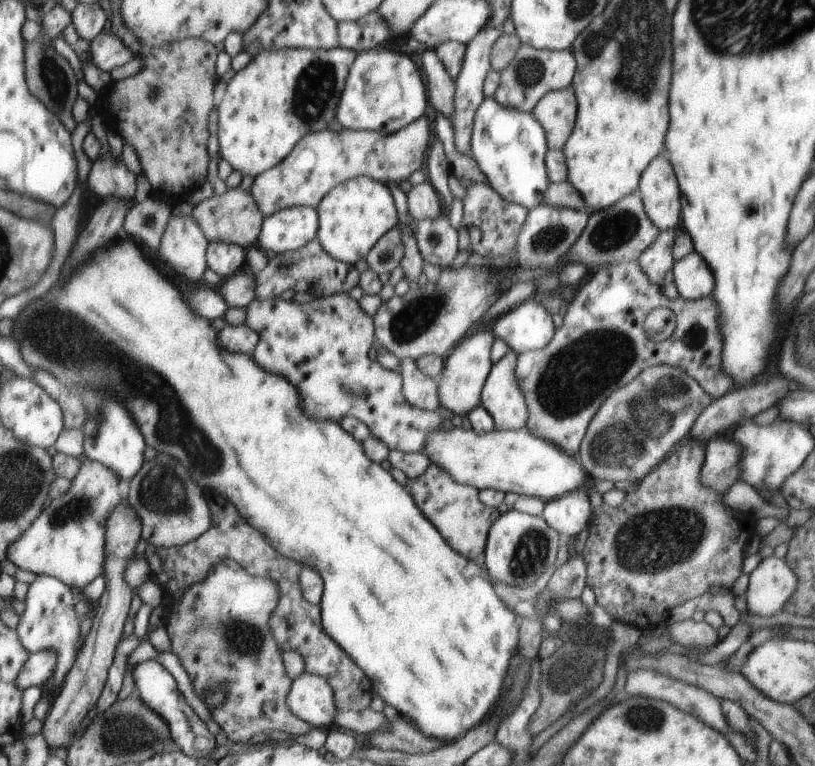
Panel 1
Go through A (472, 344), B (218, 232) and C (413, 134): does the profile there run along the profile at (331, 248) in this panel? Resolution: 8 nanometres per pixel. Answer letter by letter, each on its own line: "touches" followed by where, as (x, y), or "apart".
A: apart
B: apart
C: touches (351, 178)

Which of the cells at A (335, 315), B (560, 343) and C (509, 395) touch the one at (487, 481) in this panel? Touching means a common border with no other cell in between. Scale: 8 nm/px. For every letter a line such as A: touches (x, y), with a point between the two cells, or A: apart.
A: touches (426, 436)
B: touches (550, 442)
C: touches (510, 429)

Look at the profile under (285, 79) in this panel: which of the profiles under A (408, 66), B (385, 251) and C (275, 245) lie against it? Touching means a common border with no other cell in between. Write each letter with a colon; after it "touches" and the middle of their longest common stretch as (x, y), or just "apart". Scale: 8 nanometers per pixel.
A: touches (343, 84)
B: apart
C: apart

